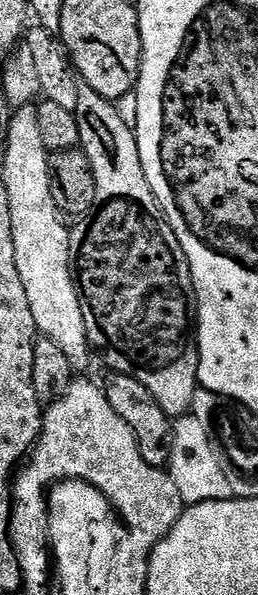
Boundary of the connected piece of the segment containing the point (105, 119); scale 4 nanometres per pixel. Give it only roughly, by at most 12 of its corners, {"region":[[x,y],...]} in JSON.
{"region":[[78,90],[70,232],[89,345],[169,418],[198,393],[196,292],[131,123]]}

